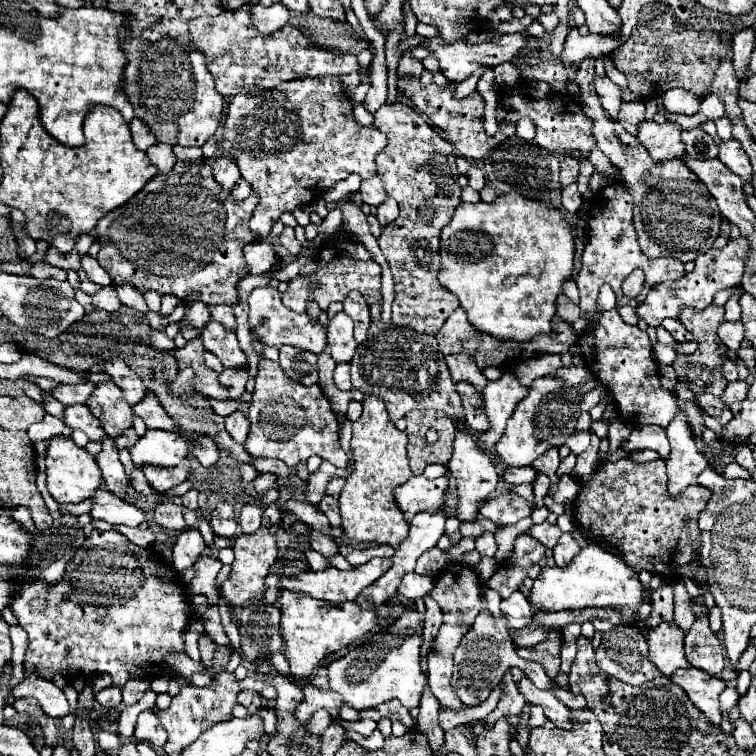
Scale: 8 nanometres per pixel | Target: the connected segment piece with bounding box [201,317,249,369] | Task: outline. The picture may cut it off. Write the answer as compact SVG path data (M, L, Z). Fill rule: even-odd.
M213 317L205 325L203 333L203 347L205 351L213 353L219 357L223 367L233 367L233 369L247 369L249 361L245 353L239 349L239 341L231 329L227 329L223 323L215 321Z

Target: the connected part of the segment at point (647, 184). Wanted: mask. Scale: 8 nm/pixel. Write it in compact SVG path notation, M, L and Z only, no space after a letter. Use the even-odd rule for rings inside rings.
M585 59L575 67L573 81L579 85L581 105L585 113L595 121L593 133L597 139L597 147L611 159L611 163L619 169L619 179L633 195L633 225L637 229L637 241L641 251L647 257L677 257L681 263L695 261L699 253L705 253L713 247L713 241L719 237L721 213L711 193L707 193L705 185L683 165L683 161L673 159L665 163L657 163L649 157L645 149L621 145L615 137L611 137L611 119L601 109L599 97L593 91L595 81L595 59Z

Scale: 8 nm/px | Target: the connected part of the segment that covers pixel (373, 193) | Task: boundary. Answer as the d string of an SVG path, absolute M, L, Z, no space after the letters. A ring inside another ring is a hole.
M377 175L371 177L371 179L365 179L361 183L359 193L361 193L361 201L367 203L367 205L371 205L371 207L379 207L385 201L385 197L387 197L385 195L385 187L383 187L383 181Z

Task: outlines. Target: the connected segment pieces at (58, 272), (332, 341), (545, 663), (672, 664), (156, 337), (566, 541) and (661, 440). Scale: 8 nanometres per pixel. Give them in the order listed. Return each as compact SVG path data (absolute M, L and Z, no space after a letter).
M45 261L35 263L35 265L31 267L31 275L33 275L33 277L37 277L37 279L47 279L47 277L61 279L61 281L65 281L65 279L67 279L67 271L63 271L63 269L59 269L59 267L53 267L53 265L45 263Z
M341 311L341 313L337 313L335 317L329 319L327 341L329 341L329 347L331 347L331 357L337 363L347 363L353 357L357 343L353 339L353 321L347 313Z
M553 631L553 633L549 633L547 641L543 641L541 645L518 648L517 654L523 659L529 659L529 651L531 651L531 659L541 663L547 675L554 679L560 669L560 650L561 635L557 631Z
M659 623L657 627L647 629L649 659L665 677L673 675L673 671L679 667L689 667L689 661L683 653L683 639L685 633L673 623Z
M151 329L151 347L158 351L172 351L176 346L163 332Z
M565 533L559 537L557 545L553 547L553 559L555 559L557 567L565 567L579 551L581 551L581 547L577 545L577 541L569 533Z
M637 425L631 431L631 435L621 443L621 449L625 451L651 449L651 451L657 451L661 459L669 457L669 441L665 437L663 427L657 427L657 425Z

